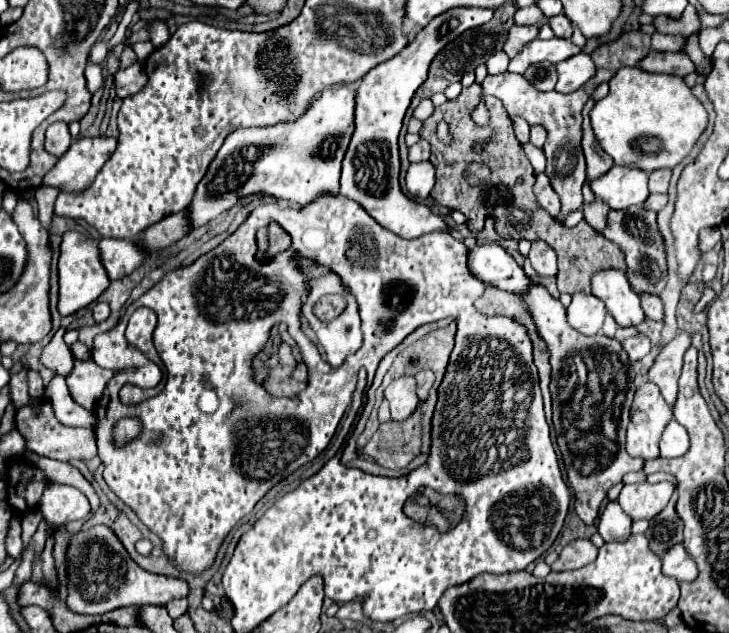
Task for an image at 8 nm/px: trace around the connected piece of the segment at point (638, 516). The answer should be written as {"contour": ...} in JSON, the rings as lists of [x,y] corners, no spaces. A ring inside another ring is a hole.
{"contour":[[[670,482],[626,484],[618,496],[622,510],[634,520],[652,520],[668,504],[674,486]]]}

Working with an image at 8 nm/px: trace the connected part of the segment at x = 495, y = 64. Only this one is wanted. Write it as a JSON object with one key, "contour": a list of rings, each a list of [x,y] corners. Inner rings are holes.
{"contour":[[[496,52],[488,62],[486,62],[488,74],[502,74],[508,68],[508,56],[504,52]]]}

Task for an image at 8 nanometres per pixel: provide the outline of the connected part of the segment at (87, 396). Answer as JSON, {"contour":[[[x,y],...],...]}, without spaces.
{"contour":[[[76,360],[74,370],[66,382],[72,400],[84,408],[92,408],[102,396],[104,386],[110,382],[110,378],[112,370],[104,370],[92,360]]]}

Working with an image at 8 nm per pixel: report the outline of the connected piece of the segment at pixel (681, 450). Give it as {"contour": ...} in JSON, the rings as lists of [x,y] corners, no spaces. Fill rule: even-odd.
{"contour":[[[672,420],[662,434],[660,456],[662,458],[678,458],[678,456],[686,454],[688,448],[690,448],[690,440],[688,440],[684,426],[680,426],[676,420]]]}

